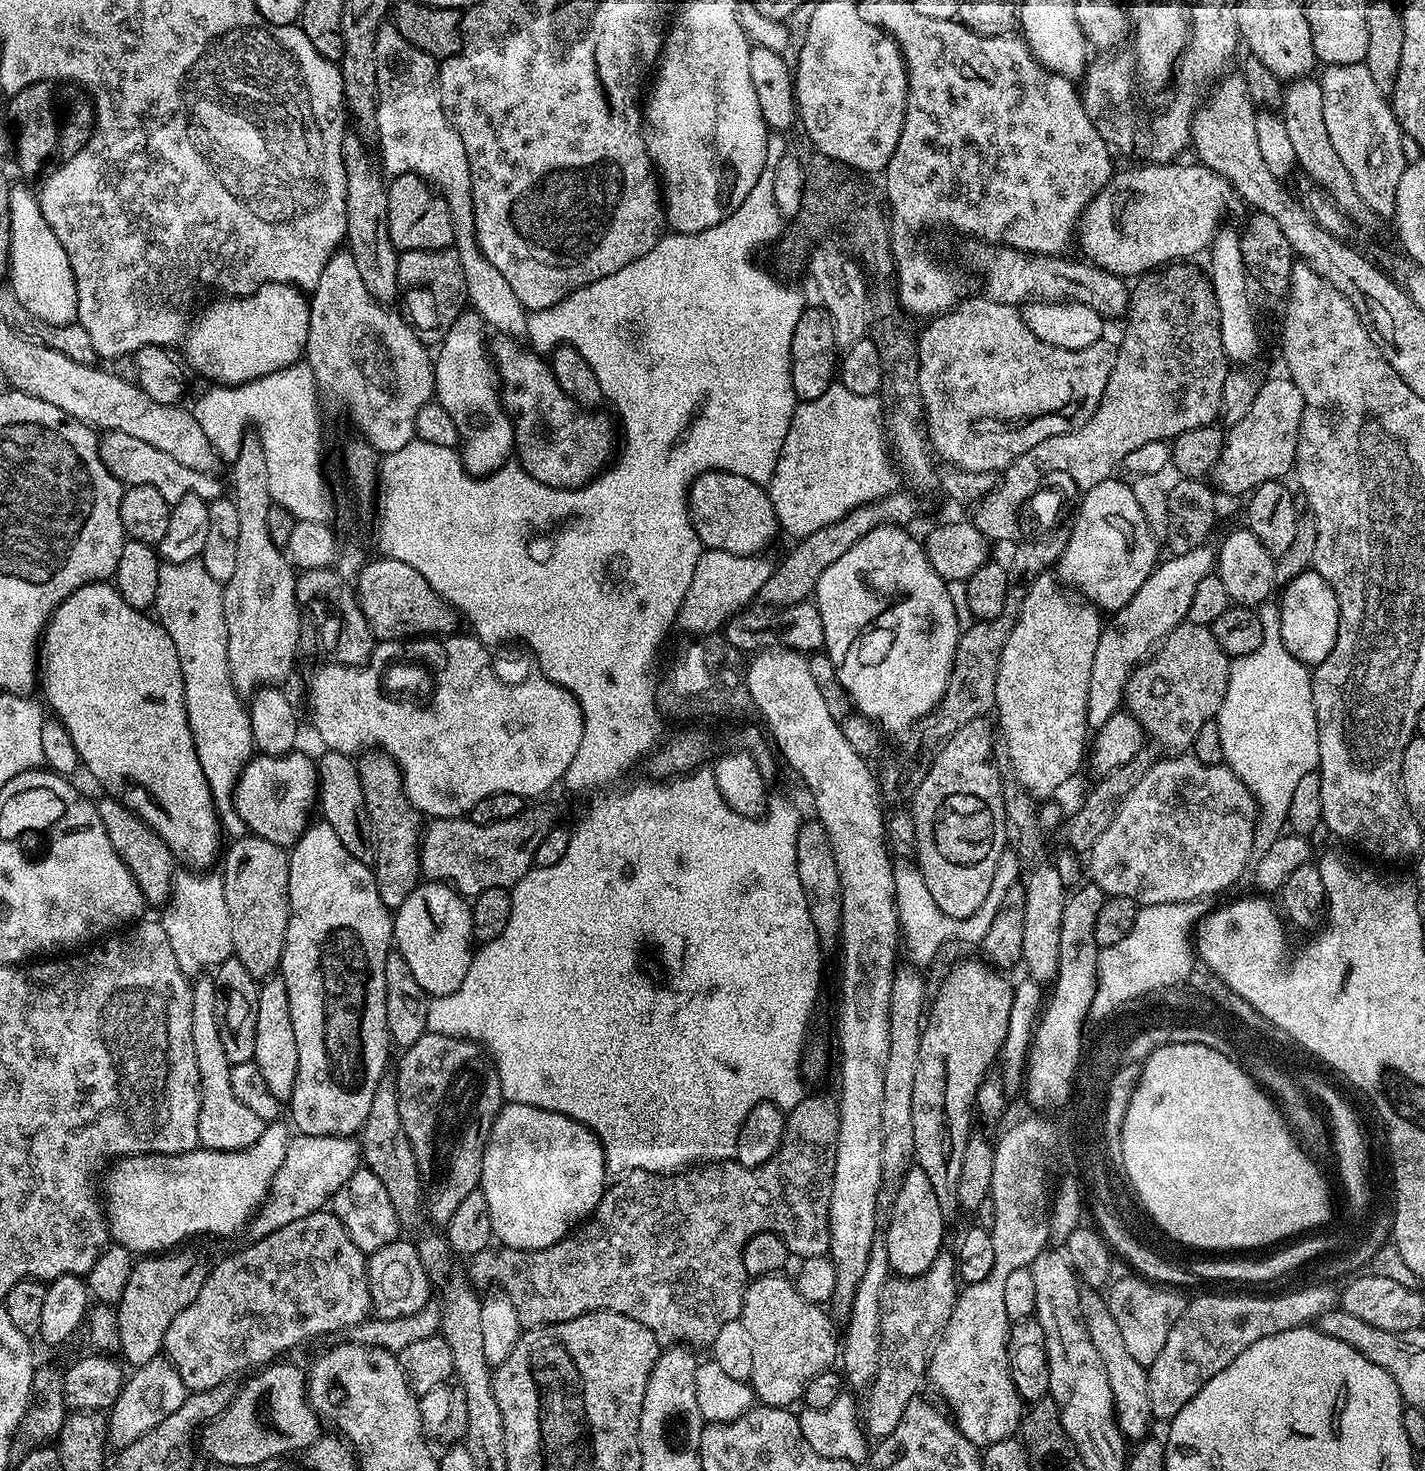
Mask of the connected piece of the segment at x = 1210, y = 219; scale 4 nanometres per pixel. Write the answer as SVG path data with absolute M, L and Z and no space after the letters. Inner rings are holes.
M1148 162L1143 165L1145 168L1128 168L1110 177L1107 186L1080 215L1078 248L1080 244L1089 261L1116 276L1136 278L1169 263L1194 258L1192 256L1211 247L1222 224L1220 218L1234 200L1234 189L1224 177L1199 162L1180 163Z

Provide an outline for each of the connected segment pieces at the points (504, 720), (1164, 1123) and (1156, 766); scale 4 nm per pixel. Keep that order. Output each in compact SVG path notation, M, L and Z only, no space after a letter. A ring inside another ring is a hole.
M449 635L443 641L448 648L448 672L444 672L444 680L440 680L440 696L436 696L436 708L432 708L432 712L412 712L412 708L400 708L400 704L384 704L384 700L380 700L380 692L376 692L376 672L372 672L372 667L368 664L355 668L345 664L324 662L324 665L308 680L308 712L312 715L312 724L316 727L321 742L325 744L323 747L333 752L360 754L379 746L400 765L400 773L404 779L404 792L408 796L408 801L428 818L467 817L472 808L478 806L482 798L490 798L490 794L518 794L531 798L531 796L540 796L543 792L550 791L555 784L558 784L557 778L564 777L570 762L574 762L578 754L580 735L584 733L584 715L580 709L580 703L565 688L549 680L528 680L528 684L524 684L524 688L516 688L516 692L508 692L508 688L500 688L500 684L492 680L494 670L490 670L490 651L486 645L476 639L475 635L460 635Z
M1162 1046L1143 1061L1140 1081L1130 1098L1130 1106L1126 1106L1126 1116L1122 1122L1122 1150L1118 1155L1124 1160L1126 1180L1132 1183L1137 1198L1152 1215L1149 1216L1151 1223L1162 1226L1169 1241L1177 1240L1188 1248L1260 1248L1275 1240L1287 1241L1292 1238L1287 1236L1295 1232L1307 1233L1307 1228L1319 1229L1319 1224L1328 1220L1328 1188L1324 1185L1324 1176L1316 1169L1315 1162L1304 1153L1303 1146L1296 1141L1295 1134L1288 1127L1289 1121L1277 1101L1236 1062L1217 1058L1216 1052L1207 1052L1198 1046Z
M1168 754L1163 758L1153 762L1150 770L1146 770L1142 782L1138 782L1138 786L1134 786L1134 790L1130 790L1130 794L1126 794L1126 802L1122 802L1122 806L1118 806L1118 814L1114 814L1110 826L1106 826L1106 830L1102 830L1102 834L1096 839L1094 846L1089 848L1086 853L1087 875L1090 877L1091 883L1102 889L1105 897L1121 896L1122 898L1130 898L1137 906L1204 900L1209 898L1208 896L1216 896L1219 892L1226 891L1247 868L1249 871L1250 861L1254 856L1252 847L1254 846L1258 815L1254 794L1250 794L1250 790L1224 764L1198 762L1198 758L1191 754Z

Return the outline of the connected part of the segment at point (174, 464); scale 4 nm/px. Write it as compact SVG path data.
M104 432L99 441L102 462L110 470L110 474L114 474L114 478L118 478L125 486L154 486L154 490L158 490L158 494L162 494L162 498L166 498L170 505L187 496L197 496L209 502L221 499L220 484L215 475L190 470L190 466L182 466L182 462L170 458L170 454L133 438L131 434Z

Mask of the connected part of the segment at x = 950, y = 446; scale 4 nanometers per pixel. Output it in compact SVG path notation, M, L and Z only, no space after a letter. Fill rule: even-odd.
M977 294L973 300L961 299L956 307L949 312L942 312L940 315L927 321L924 329L919 329L916 341L916 352L920 355L920 369L918 370L918 386L922 390L924 399L924 417L928 420L928 438L935 455L941 461L949 460L949 465L963 470L963 472L990 472L999 473L1014 463L1030 446L1038 446L1038 442L1046 442L1046 438L1054 438L1058 434L1072 432L1081 428L1090 417L1095 414L1100 405L1102 394L1106 390L1106 382L1110 378L1110 370L1116 361L1116 348L1107 344L1107 339L1102 338L1094 346L1086 346L1082 350L1062 350L1058 346L1050 346L1050 342L1042 342L1026 326L1023 315L1015 307L1002 305L998 302L985 299L983 295Z

